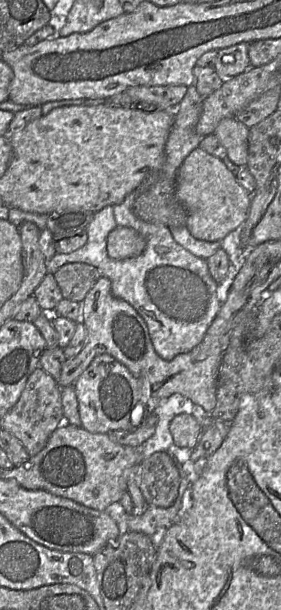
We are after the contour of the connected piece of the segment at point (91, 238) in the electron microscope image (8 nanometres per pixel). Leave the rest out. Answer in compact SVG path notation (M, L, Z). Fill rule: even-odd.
M149 175L122 203L96 212L86 227L87 243L71 253L56 252L47 262L47 272L54 274L62 265L71 262L97 267L111 281L112 293L132 305L144 319L155 351L169 361L196 347L221 309L225 297L223 288L213 279L207 265L207 259L221 248L221 242L196 239L186 226L169 229L160 223L151 224L138 219L132 212L132 205L155 181L156 178ZM116 226L132 228L146 239L142 254L123 260L108 255L108 235Z

